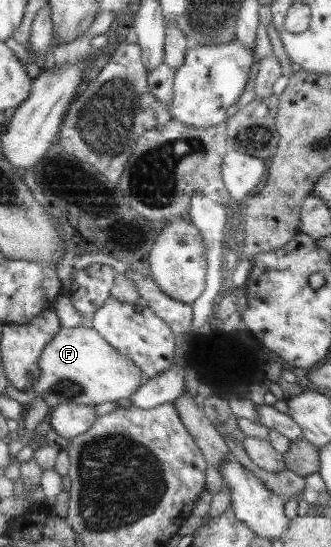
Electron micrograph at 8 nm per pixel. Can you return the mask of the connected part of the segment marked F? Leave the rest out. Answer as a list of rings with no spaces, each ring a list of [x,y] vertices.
[[[90,325],[69,328],[60,326],[59,332],[45,344],[39,360],[39,378],[31,386],[33,396],[41,396],[51,407],[63,403],[97,405],[104,402],[121,401],[130,398],[144,383],[143,371]]]

